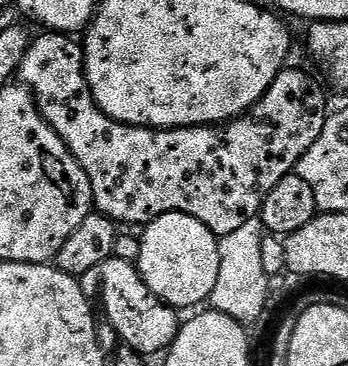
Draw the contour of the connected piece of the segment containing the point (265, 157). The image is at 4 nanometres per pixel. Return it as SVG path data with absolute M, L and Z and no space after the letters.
M68 33L40 34L44 35L38 36L37 39L35 36L35 38L29 42L26 57L22 57L22 65L18 72L19 82L36 96L36 109L39 111L40 116L47 121L50 129L54 129L54 133L58 133L58 137L62 137L66 149L70 149L70 153L78 161L78 165L82 165L82 169L86 169L86 177L90 177L93 208L95 208L99 214L105 215L105 217L111 219L112 222L117 225L123 225L123 223L140 223L139 225L147 225L166 213L177 211L178 213L186 213L190 217L202 221L202 225L206 225L206 229L210 229L218 237L234 233L234 229L239 229L241 225L246 225L246 221L257 218L262 209L262 205L266 201L266 197L270 197L270 189L274 189L274 185L278 185L278 181L282 181L282 177L286 177L295 172L299 159L318 141L318 137L321 136L323 126L326 125L330 114L328 99L324 96L324 91L320 88L319 81L311 79L304 71L285 69L278 73L274 85L270 85L270 89L266 89L266 93L260 98L259 103L253 105L251 112L247 115L241 115L239 119L233 119L231 123L227 124L224 130L221 130L219 126L169 127L167 129L157 129L155 127L126 125L125 123L119 123L110 117L106 117L106 113L102 113L102 109L94 101L92 90L88 84L88 74L84 72L83 46L81 46L77 40L75 43L75 41L72 40L75 38Z

